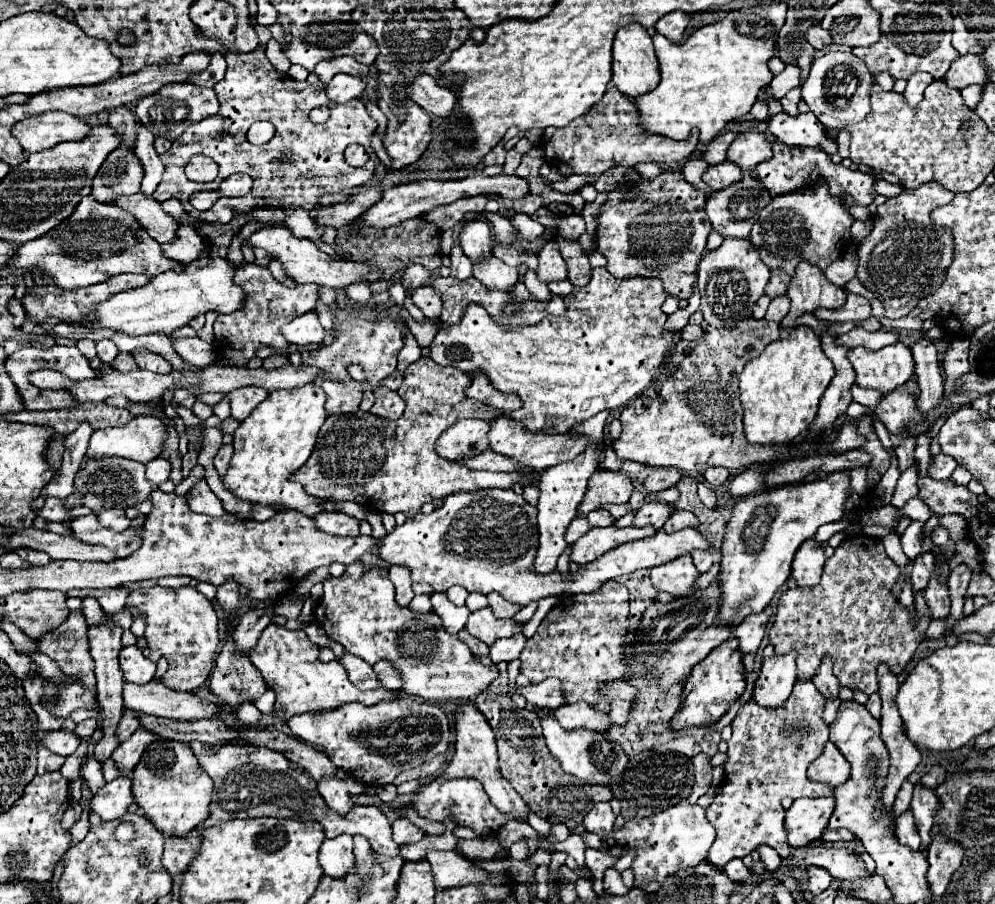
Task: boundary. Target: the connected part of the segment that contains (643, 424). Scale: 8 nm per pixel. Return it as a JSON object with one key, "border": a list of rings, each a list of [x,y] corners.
{"border":[[[743,319],[733,329],[715,329],[707,327],[703,337],[699,341],[679,341],[671,355],[667,357],[667,363],[661,371],[661,393],[655,389],[649,389],[647,395],[637,397],[637,401],[631,401],[623,413],[621,413],[621,425],[623,431],[619,439],[615,439],[611,445],[619,459],[631,459],[639,461],[643,465],[651,467],[675,467],[683,473],[705,473],[709,467],[727,467],[743,471],[753,463],[773,463],[775,459],[783,459],[787,455],[785,451],[777,451],[771,445],[751,445],[747,443],[743,435],[743,409],[739,401],[739,373],[743,371],[745,363],[753,357],[757,357],[771,341],[775,341],[781,335],[779,325],[773,321],[757,321],[757,319]]]}

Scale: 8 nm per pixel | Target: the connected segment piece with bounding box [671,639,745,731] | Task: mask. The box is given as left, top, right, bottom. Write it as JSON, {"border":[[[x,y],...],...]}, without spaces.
{"border":[[[729,639],[715,647],[701,663],[693,667],[689,679],[683,685],[681,707],[671,719],[673,731],[681,731],[687,727],[707,727],[721,719],[721,715],[731,707],[731,703],[739,699],[745,691],[745,669],[741,659],[743,657],[739,655],[739,643],[735,643],[735,639]]]}

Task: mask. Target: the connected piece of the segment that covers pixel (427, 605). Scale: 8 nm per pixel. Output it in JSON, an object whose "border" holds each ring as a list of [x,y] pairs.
{"border":[[[423,594],[423,595],[416,595],[409,607],[413,609],[413,611],[417,611],[417,613],[426,613],[427,611],[432,610],[431,602],[430,602],[430,596]]]}

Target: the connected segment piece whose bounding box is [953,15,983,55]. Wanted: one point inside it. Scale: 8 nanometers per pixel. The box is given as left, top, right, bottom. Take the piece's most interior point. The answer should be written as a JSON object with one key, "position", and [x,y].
{"position":[962,41]}

